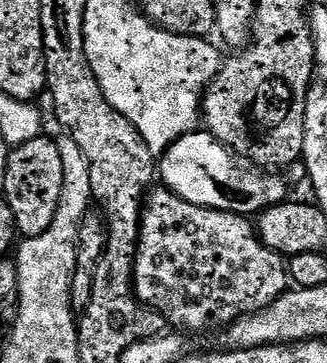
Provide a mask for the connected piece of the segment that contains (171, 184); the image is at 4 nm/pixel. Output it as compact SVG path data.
M198 128L191 134L184 134L159 158L159 178L172 192L196 206L222 210L232 214L257 216L286 201L285 182L277 174L260 174L237 163L238 155L225 146L213 134L204 134Z

